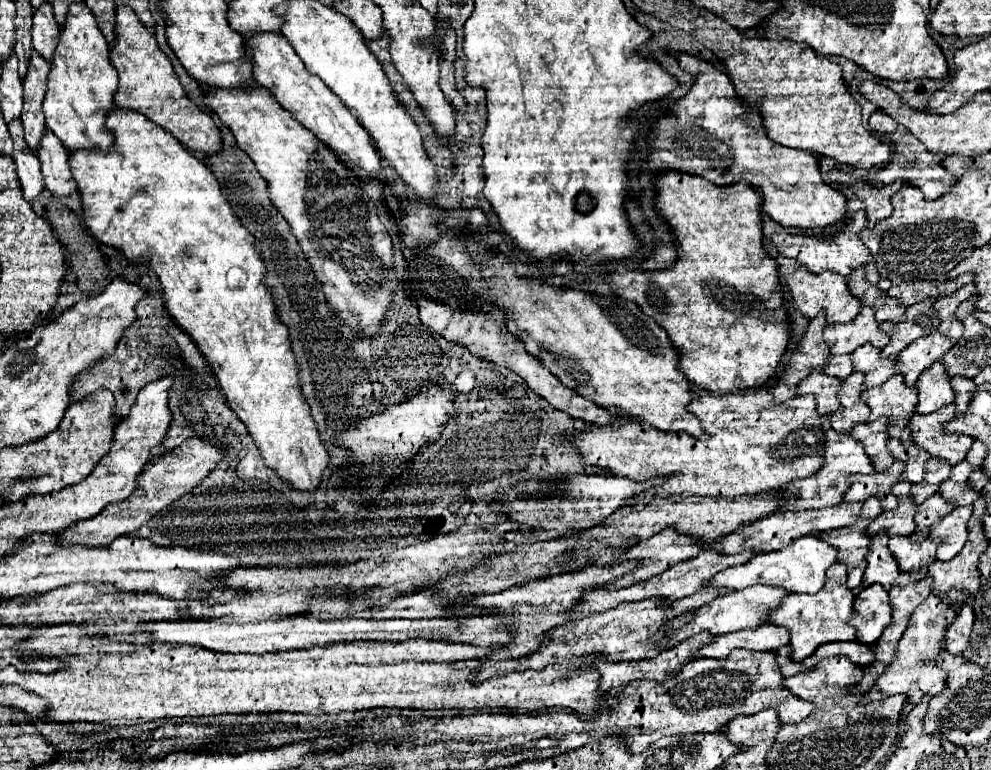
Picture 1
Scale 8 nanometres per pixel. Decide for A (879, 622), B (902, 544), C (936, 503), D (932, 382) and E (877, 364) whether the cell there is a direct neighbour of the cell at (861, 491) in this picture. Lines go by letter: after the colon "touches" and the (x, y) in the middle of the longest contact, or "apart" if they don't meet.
A: apart
B: apart
C: apart
D: apart
E: apart

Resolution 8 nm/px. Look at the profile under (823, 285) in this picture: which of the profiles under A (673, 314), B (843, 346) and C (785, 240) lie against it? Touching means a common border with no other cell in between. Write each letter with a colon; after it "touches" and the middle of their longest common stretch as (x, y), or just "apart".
A: touches (788, 300)
B: touches (847, 321)
C: touches (822, 272)

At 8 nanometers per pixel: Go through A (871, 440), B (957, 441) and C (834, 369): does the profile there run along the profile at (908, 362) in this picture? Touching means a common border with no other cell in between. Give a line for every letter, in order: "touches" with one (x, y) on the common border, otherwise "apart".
A: apart
B: apart
C: apart

